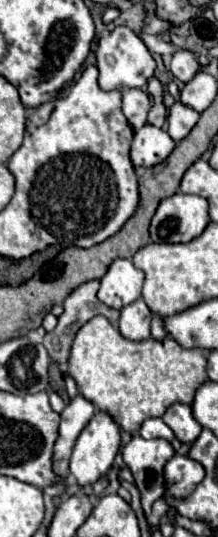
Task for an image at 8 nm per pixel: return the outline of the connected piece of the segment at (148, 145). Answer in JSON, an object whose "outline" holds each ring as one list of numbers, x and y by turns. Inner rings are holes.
{"outline":[[146,123,134,135,130,159,134,167,152,167,162,163,174,147,176,143,172,141,172,137,168,137,168,131]]}

